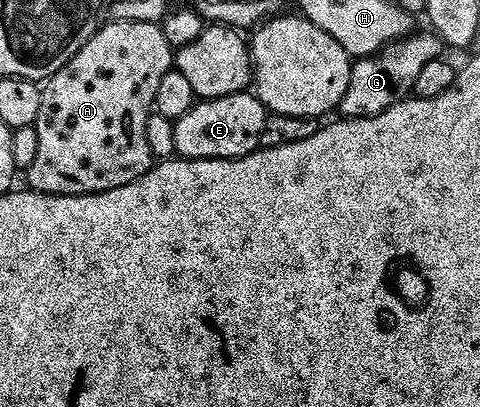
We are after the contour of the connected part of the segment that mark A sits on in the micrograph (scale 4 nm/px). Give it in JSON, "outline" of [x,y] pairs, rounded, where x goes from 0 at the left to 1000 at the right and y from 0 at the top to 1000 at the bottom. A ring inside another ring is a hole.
{"outline":[[[235,52],[210,59],[202,81],[121,174],[113,187],[100,192],[88,219],[88,273],[79,273],[79,292],[73,317],[79,322],[79,383],[71,403],[54,418],[58,435],[56,462],[71,474],[94,474],[96,479],[121,479],[123,484],[169,484],[171,479],[196,479],[238,469],[246,459],[263,459],[263,450],[279,450],[296,440],[321,413],[321,388],[313,371],[313,351],[304,351],[304,302],[317,287],[325,265],[325,236],[338,194],[363,165],[363,123],[346,96],[340,69],[321,57],[271,57],[269,52]]]}

